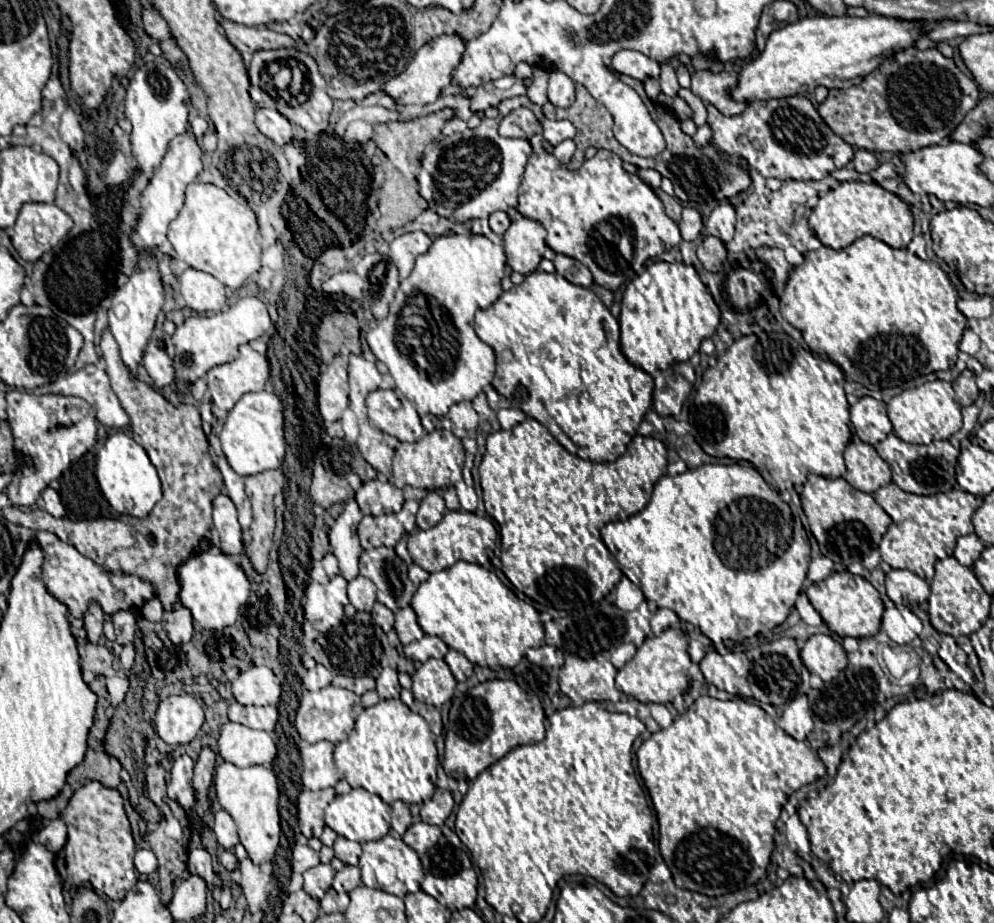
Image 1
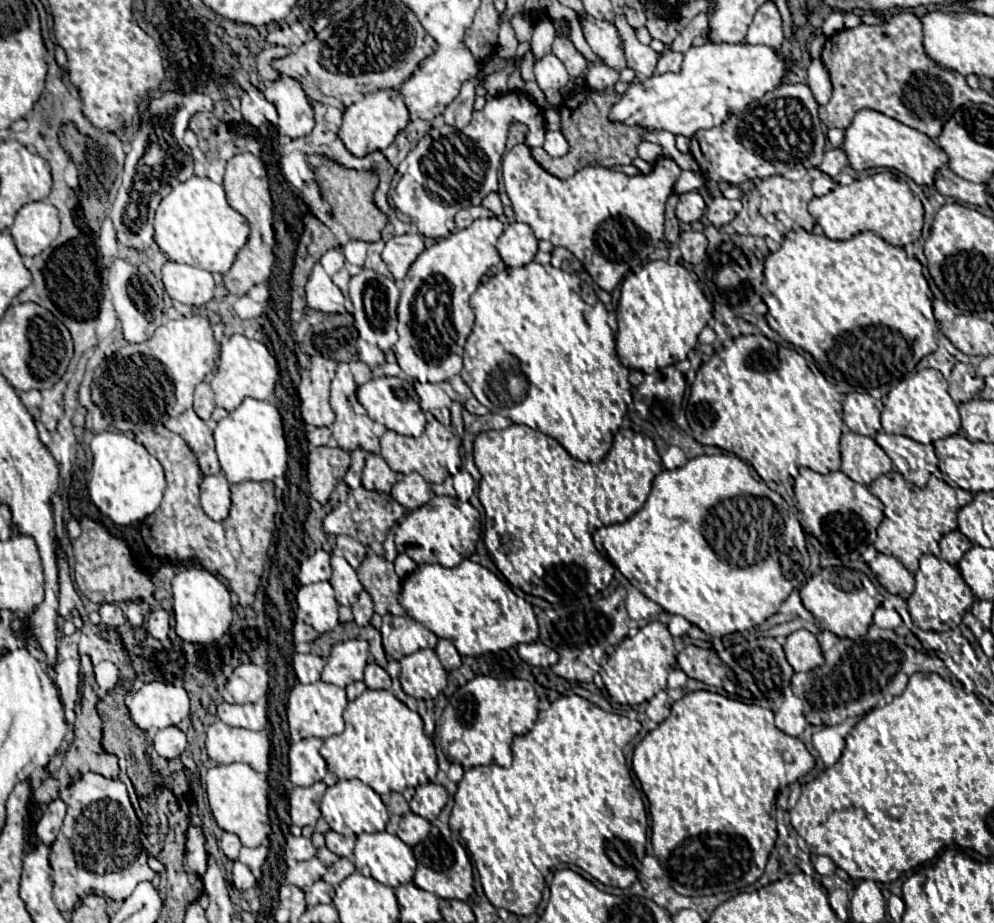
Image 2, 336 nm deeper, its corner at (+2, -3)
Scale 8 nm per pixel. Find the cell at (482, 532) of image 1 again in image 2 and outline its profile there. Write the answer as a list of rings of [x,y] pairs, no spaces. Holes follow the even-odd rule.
[[[432,495],[428,503],[410,511],[396,529],[396,549],[408,555],[418,565],[440,563],[444,567],[456,567],[460,561],[468,559],[480,537],[480,513],[456,497]]]

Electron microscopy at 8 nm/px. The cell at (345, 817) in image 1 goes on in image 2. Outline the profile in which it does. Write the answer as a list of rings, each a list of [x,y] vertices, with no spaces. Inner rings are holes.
[[[350,779],[350,781],[338,781],[336,785],[328,787],[322,801],[320,801],[320,811],[322,817],[328,821],[330,829],[342,835],[350,833],[374,833],[374,831],[382,831],[388,823],[388,811],[380,799],[378,793],[374,793],[368,785],[364,785],[358,779]]]

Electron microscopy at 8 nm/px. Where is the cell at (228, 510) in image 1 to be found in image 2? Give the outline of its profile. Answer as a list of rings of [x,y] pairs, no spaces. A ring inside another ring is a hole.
[[[222,473],[208,475],[200,483],[200,503],[208,517],[222,521],[230,513],[230,483]]]

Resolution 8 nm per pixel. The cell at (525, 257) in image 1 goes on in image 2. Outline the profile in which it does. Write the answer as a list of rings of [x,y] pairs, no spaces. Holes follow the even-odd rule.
[[[510,223],[498,239],[498,251],[508,267],[522,267],[530,263],[538,251],[538,239],[526,223]]]

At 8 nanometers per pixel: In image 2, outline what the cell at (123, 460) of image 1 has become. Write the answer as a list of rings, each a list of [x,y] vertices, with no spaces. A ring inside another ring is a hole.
[[[96,433],[90,441],[90,447],[94,455],[94,467],[90,473],[88,493],[100,513],[110,517],[118,525],[130,525],[154,513],[166,489],[166,479],[160,461],[150,455],[144,445],[136,443],[124,433]]]

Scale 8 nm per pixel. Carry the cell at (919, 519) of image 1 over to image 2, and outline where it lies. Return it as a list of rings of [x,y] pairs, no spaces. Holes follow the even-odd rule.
[[[890,471],[878,477],[876,481],[872,481],[868,489],[884,503],[885,518],[877,529],[878,537],[874,547],[880,553],[892,553],[910,573],[918,569],[920,555],[938,553],[936,543],[940,541],[940,537],[958,527],[958,509],[973,499],[969,491],[960,487],[950,487],[941,477],[932,475],[926,487],[916,487],[914,483],[906,481],[898,471]]]

